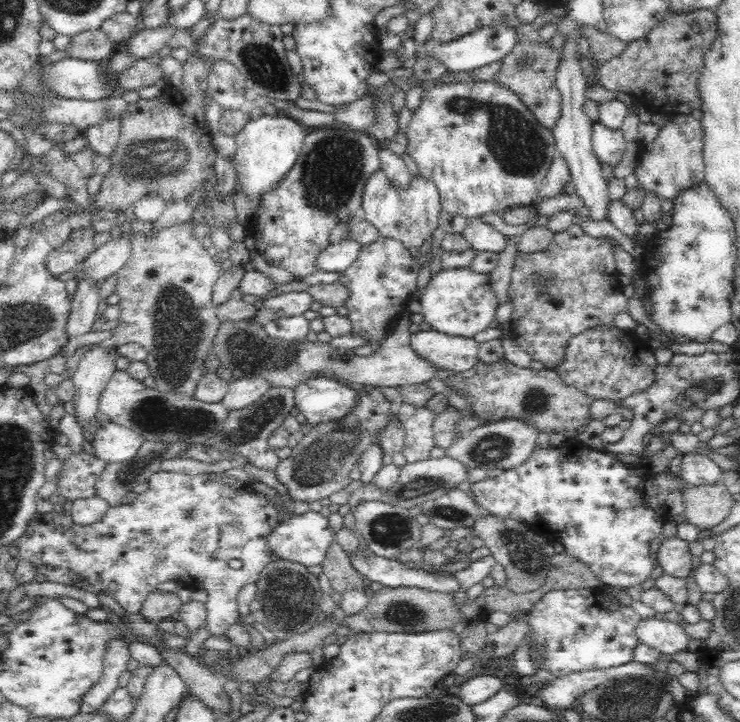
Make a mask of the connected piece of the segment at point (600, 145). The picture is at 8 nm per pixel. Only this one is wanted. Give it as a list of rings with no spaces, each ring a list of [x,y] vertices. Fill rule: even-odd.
[[[594,122],[591,129],[593,152],[602,164],[613,167],[618,164],[626,150],[625,137],[620,129],[610,129]]]

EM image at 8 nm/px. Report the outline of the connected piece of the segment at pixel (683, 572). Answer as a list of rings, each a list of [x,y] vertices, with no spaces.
[[[676,536],[661,543],[657,560],[664,572],[672,576],[686,578],[690,574],[692,556],[688,543]]]

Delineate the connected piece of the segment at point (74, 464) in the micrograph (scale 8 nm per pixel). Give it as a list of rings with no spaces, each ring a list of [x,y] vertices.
[[[84,452],[71,454],[58,473],[60,480],[56,496],[65,496],[73,501],[96,496],[96,482],[100,480],[106,466],[108,463],[105,460],[91,457]]]

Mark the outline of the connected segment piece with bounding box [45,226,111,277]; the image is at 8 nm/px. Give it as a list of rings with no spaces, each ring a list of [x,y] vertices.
[[[90,226],[71,227],[66,242],[51,250],[45,258],[47,272],[54,277],[71,272],[110,237],[110,231],[94,232]]]

